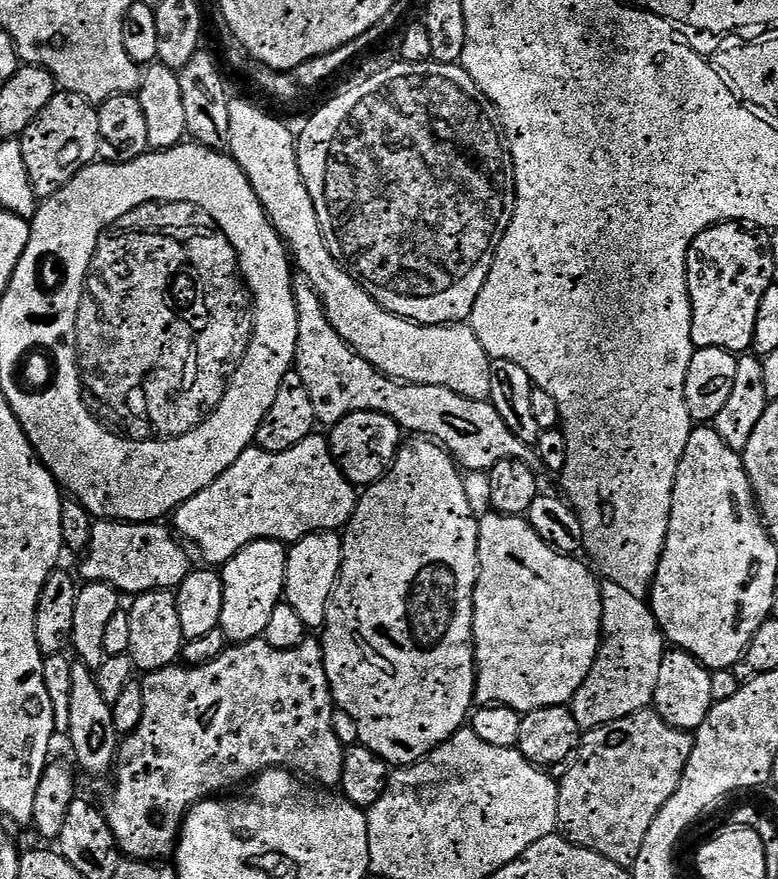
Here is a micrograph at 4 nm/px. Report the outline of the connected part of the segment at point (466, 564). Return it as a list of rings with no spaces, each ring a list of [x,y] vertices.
[[[427,438],[405,439],[388,473],[381,480],[367,485],[359,493],[354,514],[342,529],[344,545],[342,546],[340,576],[336,579],[336,589],[332,592],[328,603],[328,613],[322,629],[324,669],[335,707],[339,711],[341,708],[356,723],[355,739],[365,748],[374,750],[374,754],[378,754],[390,766],[417,764],[423,756],[429,756],[442,742],[446,742],[453,734],[465,727],[470,716],[469,712],[416,712],[416,704],[420,704],[416,696],[420,696],[420,692],[424,692],[424,700],[428,700],[428,704],[432,704],[432,692],[436,692],[436,704],[440,704],[440,680],[428,680],[428,676],[432,676],[432,672],[428,672],[432,664],[440,664],[440,668],[448,664],[448,672],[468,672],[468,652],[464,652],[460,644],[464,644],[464,640],[472,640],[472,636],[464,636],[460,628],[472,628],[474,618],[474,590],[476,589],[476,576],[480,573],[478,562],[480,522],[478,512],[472,509],[468,488],[464,485],[464,480],[460,475],[462,475],[461,469],[452,453],[443,444]]]

